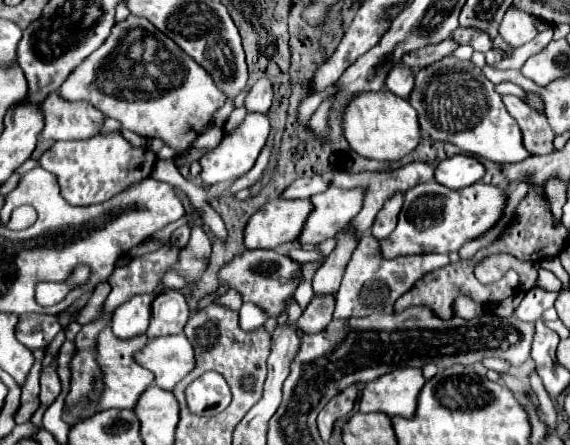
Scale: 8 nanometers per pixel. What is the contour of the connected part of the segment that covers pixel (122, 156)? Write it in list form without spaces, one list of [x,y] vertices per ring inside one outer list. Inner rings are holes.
[[[113,131],[109,135],[97,135],[89,141],[57,141],[41,155],[39,165],[57,177],[65,201],[87,207],[109,201],[127,187],[147,179],[153,171],[155,159],[157,157],[151,149],[133,147],[123,139],[121,131]]]

